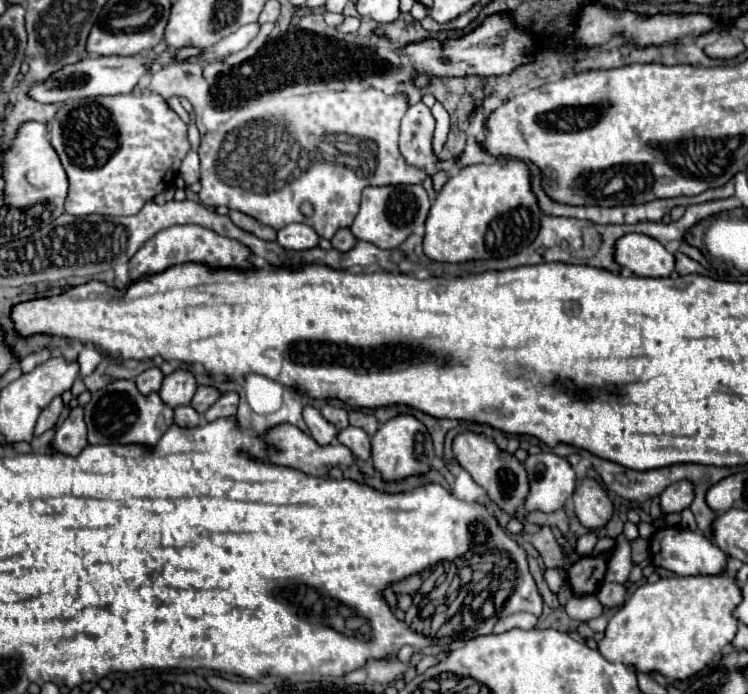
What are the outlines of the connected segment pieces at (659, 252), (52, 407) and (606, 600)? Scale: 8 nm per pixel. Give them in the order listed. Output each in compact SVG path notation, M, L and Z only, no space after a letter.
M625 234L617 238L613 258L619 266L629 268L637 276L671 276L675 268L673 254L645 234Z
M57 396L57 398L53 398L53 402L41 412L33 434L35 434L35 436L41 436L43 432L51 430L51 428L57 424L57 418L59 418L61 410L63 410L63 400L61 400L61 396Z
M603 582L595 596L603 604L603 608L611 608L615 604L623 604L623 600L625 600L625 586L617 584L617 582Z

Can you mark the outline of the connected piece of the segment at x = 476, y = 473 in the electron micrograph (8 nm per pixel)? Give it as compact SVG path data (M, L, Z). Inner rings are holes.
M469 430L455 436L453 454L455 454L455 460L471 474L471 478L487 490L489 498L497 506L501 506L501 510L505 510L507 514L517 512L517 506L523 502L523 498L527 498L529 484L527 484L527 472L525 472L523 464L515 458L515 454L503 452L485 434L477 434L477 432L469 432Z

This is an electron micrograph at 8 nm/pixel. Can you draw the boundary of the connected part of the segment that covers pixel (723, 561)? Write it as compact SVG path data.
M661 528L651 538L651 560L659 568L667 568L677 576L717 576L727 572L727 556L701 532L683 528Z

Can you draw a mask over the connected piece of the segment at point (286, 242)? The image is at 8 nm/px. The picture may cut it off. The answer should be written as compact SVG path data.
M289 224L285 228L281 228L277 232L277 242L285 248L285 250L295 250L295 252L301 252L301 250L311 250L317 246L319 242L319 236L317 232L307 226L307 224Z

